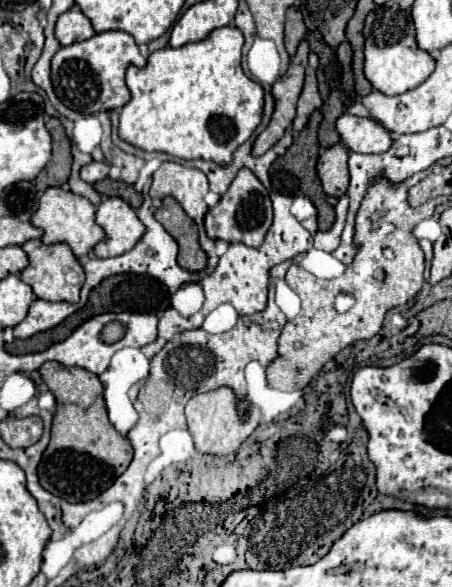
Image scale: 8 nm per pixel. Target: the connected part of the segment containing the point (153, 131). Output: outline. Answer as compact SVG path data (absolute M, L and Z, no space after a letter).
M219 27L205 41L189 43L179 49L165 47L149 55L143 69L127 69L131 101L119 115L119 137L143 151L161 151L179 159L205 159L221 167L231 163L231 155L253 135L263 117L265 91L241 69L243 33L237 27Z

